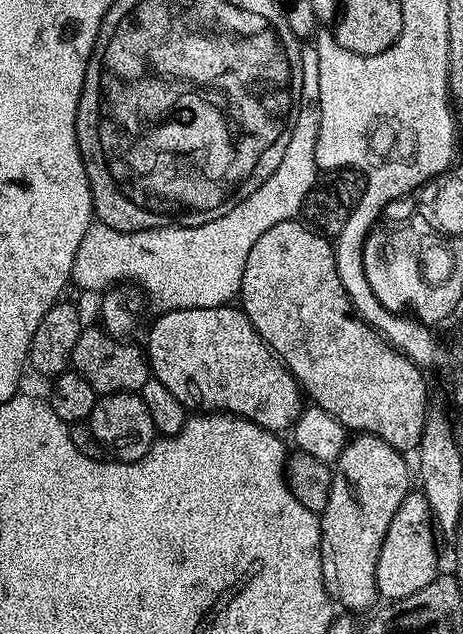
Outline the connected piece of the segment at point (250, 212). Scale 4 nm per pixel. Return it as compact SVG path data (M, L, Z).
M307 41L300 46L299 68L301 69L299 110L295 112L295 121L291 124L291 136L289 145L285 145L285 157L281 157L281 165L273 169L271 176L256 191L249 193L249 197L245 197L241 205L233 205L229 213L221 213L221 217L213 217L213 221L205 221L205 225L196 227L154 227L148 231L118 231L104 223L92 222L81 245L77 245L77 255L73 257L71 283L74 286L84 287L87 291L103 293L112 285L134 281L141 285L149 299L149 294L151 294L151 299L159 306L160 312L209 309L230 304L241 289L241 277L245 273L245 257L249 257L249 249L253 249L253 245L257 245L259 238L268 229L273 229L273 225L281 225L281 221L294 219L302 212L305 197L317 184L315 175L320 174L315 160L315 150L317 149L317 133L321 125L321 105L319 104L321 85L314 42Z

